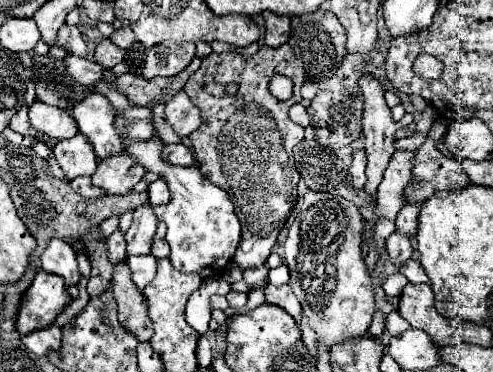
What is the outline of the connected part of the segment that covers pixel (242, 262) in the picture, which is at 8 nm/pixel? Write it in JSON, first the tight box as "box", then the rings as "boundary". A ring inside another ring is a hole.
{"box":[184,43,304,269],"boundary":[[[286,43],[278,49],[264,45],[258,53],[248,57],[240,53],[210,53],[202,59],[200,69],[192,75],[192,79],[188,79],[184,87],[192,103],[202,113],[202,125],[190,135],[194,157],[204,177],[208,177],[214,185],[222,189],[228,189],[228,185],[248,185],[248,177],[252,177],[248,169],[260,169],[260,165],[264,165],[264,161],[272,161],[272,157],[276,157],[276,165],[288,165],[284,173],[276,173],[276,229],[260,237],[256,229],[248,229],[248,221],[244,221],[242,225],[242,241],[234,255],[234,261],[240,269],[262,265],[268,259],[280,229],[294,209],[296,185],[300,175],[294,167],[292,149],[304,139],[304,129],[288,117],[288,109],[302,99],[300,87],[304,79],[304,63],[292,53],[290,45]],[[274,75],[292,79],[294,95],[290,97],[290,101],[278,101],[270,93],[268,87]],[[232,83],[238,85],[236,95],[226,93],[226,87]],[[276,129],[280,129],[280,153],[276,153]]]}

